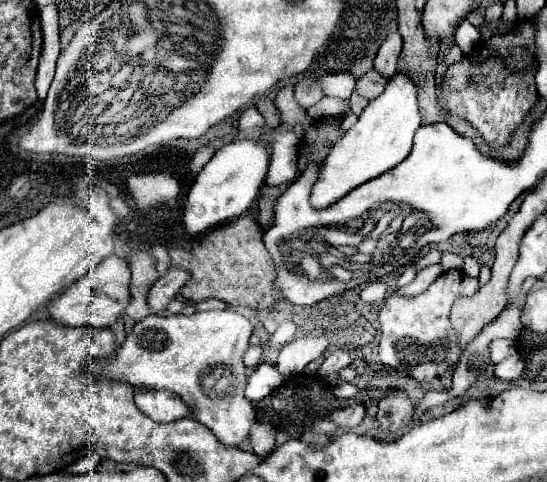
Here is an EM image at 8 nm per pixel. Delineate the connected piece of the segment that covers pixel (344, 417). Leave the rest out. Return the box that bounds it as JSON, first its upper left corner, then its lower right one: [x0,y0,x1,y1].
[330,404,364,430]

